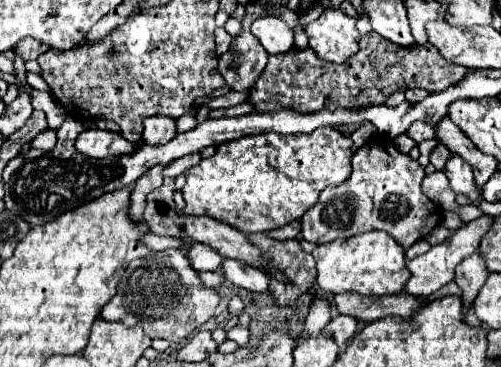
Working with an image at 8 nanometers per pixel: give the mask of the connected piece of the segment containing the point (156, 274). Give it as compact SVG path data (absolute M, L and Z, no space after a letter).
M165 249L137 259L125 269L117 285L117 295L101 309L101 319L119 321L127 327L141 325L151 339L181 343L215 315L217 303L219 293L199 283L189 261L177 249Z

